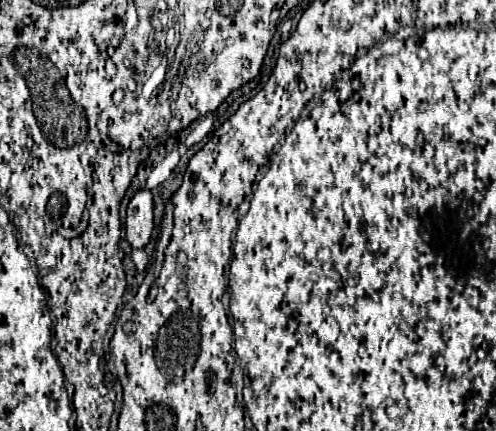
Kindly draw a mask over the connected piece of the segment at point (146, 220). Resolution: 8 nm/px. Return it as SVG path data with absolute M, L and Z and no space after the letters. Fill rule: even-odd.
M138 190L126 210L126 240L134 248L144 248L150 240L150 234L154 230L152 222L152 194L150 190Z

